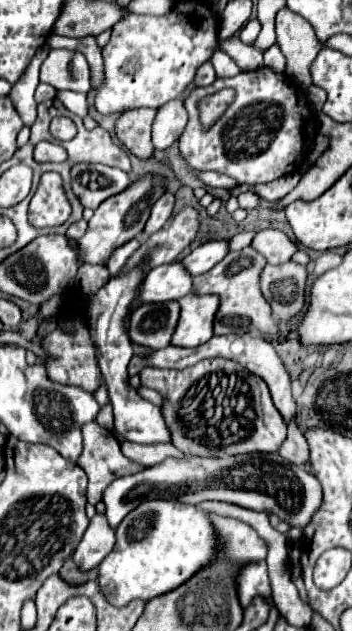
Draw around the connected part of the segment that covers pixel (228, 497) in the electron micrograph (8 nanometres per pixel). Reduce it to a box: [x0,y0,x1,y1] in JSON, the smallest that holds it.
[104,454,322,528]

